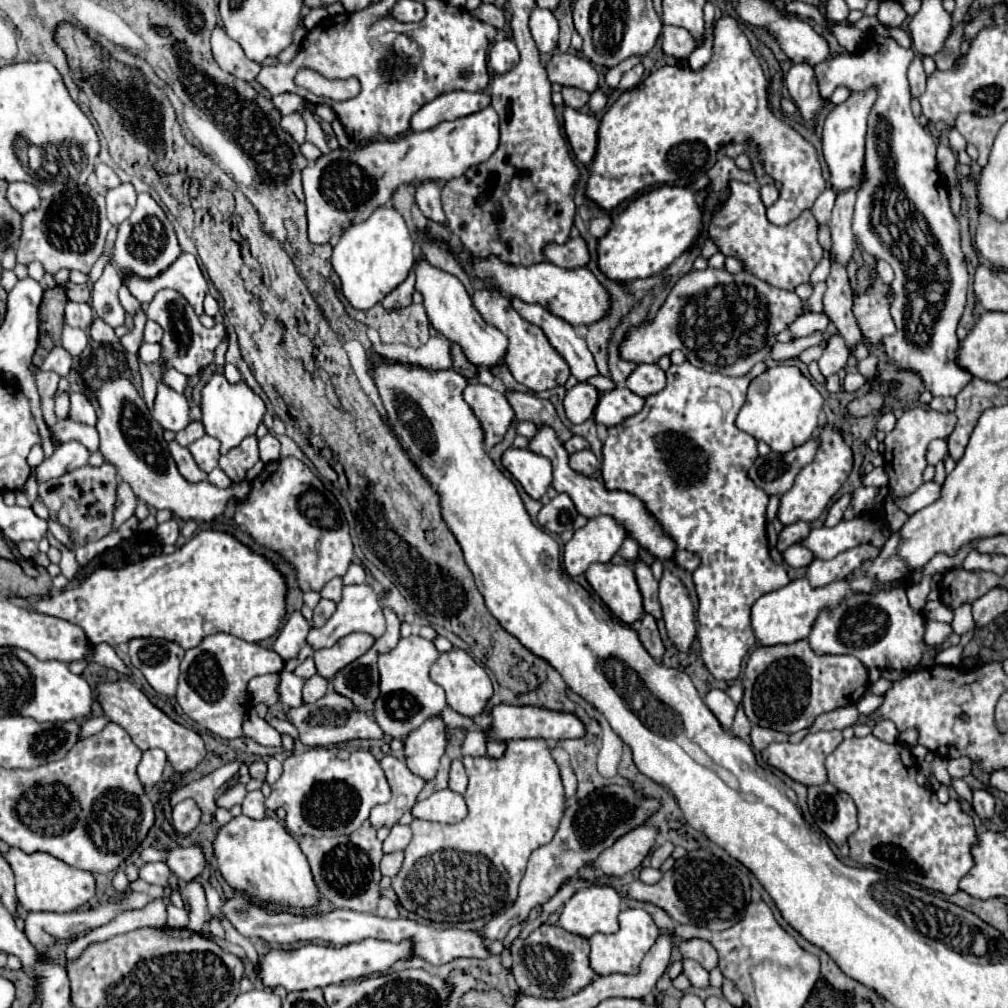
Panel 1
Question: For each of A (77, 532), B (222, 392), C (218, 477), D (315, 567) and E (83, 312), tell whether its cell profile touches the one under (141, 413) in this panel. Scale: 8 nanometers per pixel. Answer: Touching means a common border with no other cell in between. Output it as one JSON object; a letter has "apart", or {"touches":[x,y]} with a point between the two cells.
{"A":{"touches":[115,468]},"B":"apart","C":{"touches":[218,486]},"D":{"touches":[249,495]},"E":"apart"}

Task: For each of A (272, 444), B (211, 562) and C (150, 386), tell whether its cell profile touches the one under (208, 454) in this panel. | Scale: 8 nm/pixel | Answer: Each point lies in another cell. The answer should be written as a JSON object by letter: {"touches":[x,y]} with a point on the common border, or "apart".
{"A":"apart","B":"apart","C":"apart"}

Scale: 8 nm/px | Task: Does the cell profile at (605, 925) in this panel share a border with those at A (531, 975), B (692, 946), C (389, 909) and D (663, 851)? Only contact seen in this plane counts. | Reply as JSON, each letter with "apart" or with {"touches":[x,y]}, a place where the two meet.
{"A":{"touches":[571,932]},"B":"apart","C":"apart","D":"apart"}

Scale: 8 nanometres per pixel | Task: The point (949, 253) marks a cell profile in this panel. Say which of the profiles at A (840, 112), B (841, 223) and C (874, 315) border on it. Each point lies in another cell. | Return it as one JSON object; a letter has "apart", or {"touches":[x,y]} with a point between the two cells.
{"A":{"touches":[866,131]},"B":{"touches":[851,220]},"C":{"touches":[890,314]}}

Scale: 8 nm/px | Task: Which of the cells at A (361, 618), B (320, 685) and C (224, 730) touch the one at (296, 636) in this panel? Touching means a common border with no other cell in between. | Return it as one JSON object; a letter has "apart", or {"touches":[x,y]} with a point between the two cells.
{"A":{"touches":[307,634]},"B":"apart","C":{"touches":[279,654]}}

